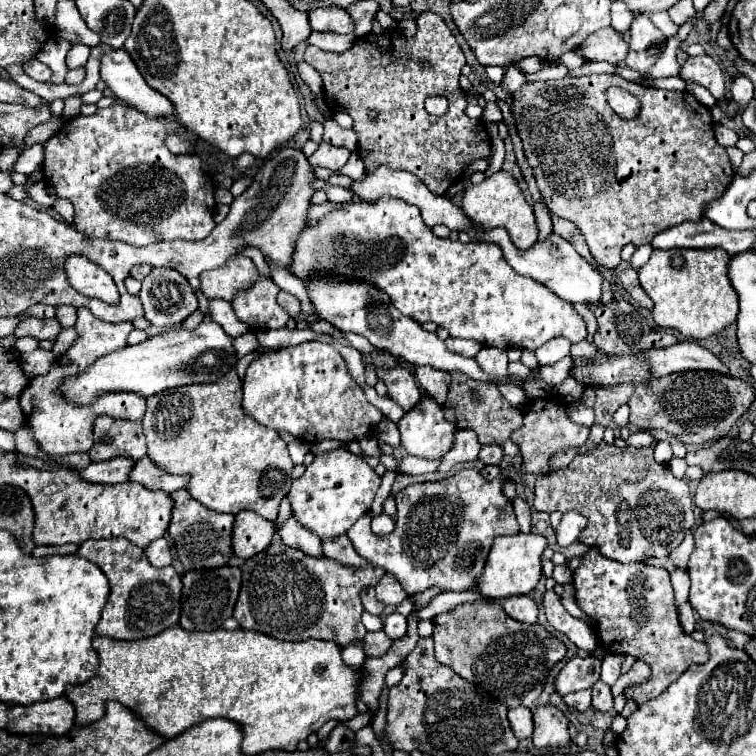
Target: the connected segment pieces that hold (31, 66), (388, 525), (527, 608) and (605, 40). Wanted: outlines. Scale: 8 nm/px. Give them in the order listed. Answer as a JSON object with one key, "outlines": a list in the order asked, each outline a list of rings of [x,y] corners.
{"outlines":[[[[30,59],[24,63],[24,69],[26,69],[26,75],[28,77],[34,77],[36,81],[50,81],[52,77],[52,69],[44,63],[40,63],[38,59]]],[[[380,513],[372,519],[372,529],[378,531],[378,533],[388,533],[388,531],[394,531],[394,519],[388,517],[386,513]]],[[[528,595],[502,599],[502,607],[512,619],[516,619],[520,623],[536,623],[536,619],[538,619],[538,607],[536,607],[534,599],[530,599]]],[[[600,29],[594,39],[588,39],[582,47],[584,57],[588,57],[590,61],[608,61],[608,63],[622,63],[626,53],[628,53],[628,45],[624,43],[622,35],[618,35],[616,31]]]]}

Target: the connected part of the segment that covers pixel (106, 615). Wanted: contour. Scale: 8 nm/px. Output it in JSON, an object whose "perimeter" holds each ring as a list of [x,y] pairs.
{"perimeter":[[[90,539],[80,545],[78,555],[98,565],[110,581],[110,595],[96,625],[98,635],[132,641],[158,635],[158,631],[178,623],[182,581],[174,567],[152,567],[144,555],[144,549],[134,547],[128,539]]]}

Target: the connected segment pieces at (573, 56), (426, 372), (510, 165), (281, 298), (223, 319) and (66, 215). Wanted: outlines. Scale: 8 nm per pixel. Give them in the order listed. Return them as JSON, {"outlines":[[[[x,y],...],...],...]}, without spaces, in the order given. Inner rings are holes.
{"outlines":[[[[573,51],[562,54],[559,61],[563,63],[568,69],[576,69],[584,66],[586,59]]],[[[418,367],[416,369],[416,379],[418,379],[418,385],[428,395],[432,395],[440,405],[444,405],[452,375],[446,375],[444,371],[434,371],[432,367]]],[[[508,135],[508,137],[505,139],[505,153],[506,155],[502,169],[509,172],[514,177],[519,187],[521,188],[521,191],[524,194],[526,201],[531,207],[533,207],[534,201],[528,191],[528,186],[523,179],[521,170],[517,164],[510,135]]],[[[280,291],[278,293],[278,305],[282,305],[290,313],[290,317],[298,317],[302,313],[300,311],[300,301],[294,295],[286,293],[286,291]]],[[[222,299],[210,301],[210,319],[216,321],[218,325],[222,325],[222,329],[232,337],[240,337],[240,335],[246,335],[250,331],[250,327],[236,317],[230,303],[222,301]]],[[[58,199],[58,201],[54,203],[54,209],[56,209],[56,213],[60,213],[60,217],[62,217],[68,225],[72,225],[72,221],[74,221],[74,207],[72,207],[70,201]]]]}

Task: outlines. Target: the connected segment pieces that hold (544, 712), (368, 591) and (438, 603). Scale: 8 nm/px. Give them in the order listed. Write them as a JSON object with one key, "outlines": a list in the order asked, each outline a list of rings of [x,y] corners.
{"outlines":[[[[538,707],[534,711],[534,735],[532,741],[536,747],[564,747],[570,743],[568,719],[566,715],[552,707]]],[[[366,587],[366,589],[360,593],[360,599],[364,605],[364,609],[374,615],[380,615],[386,607],[385,604],[380,603],[376,598],[373,587]]],[[[444,591],[440,595],[436,595],[422,611],[416,613],[416,619],[418,621],[424,621],[424,619],[434,619],[434,615],[442,613],[442,611],[448,611],[450,607],[456,607],[458,603],[472,603],[476,599],[482,599],[482,595],[474,595],[472,591],[462,591],[462,593],[456,593],[456,591]]]]}

